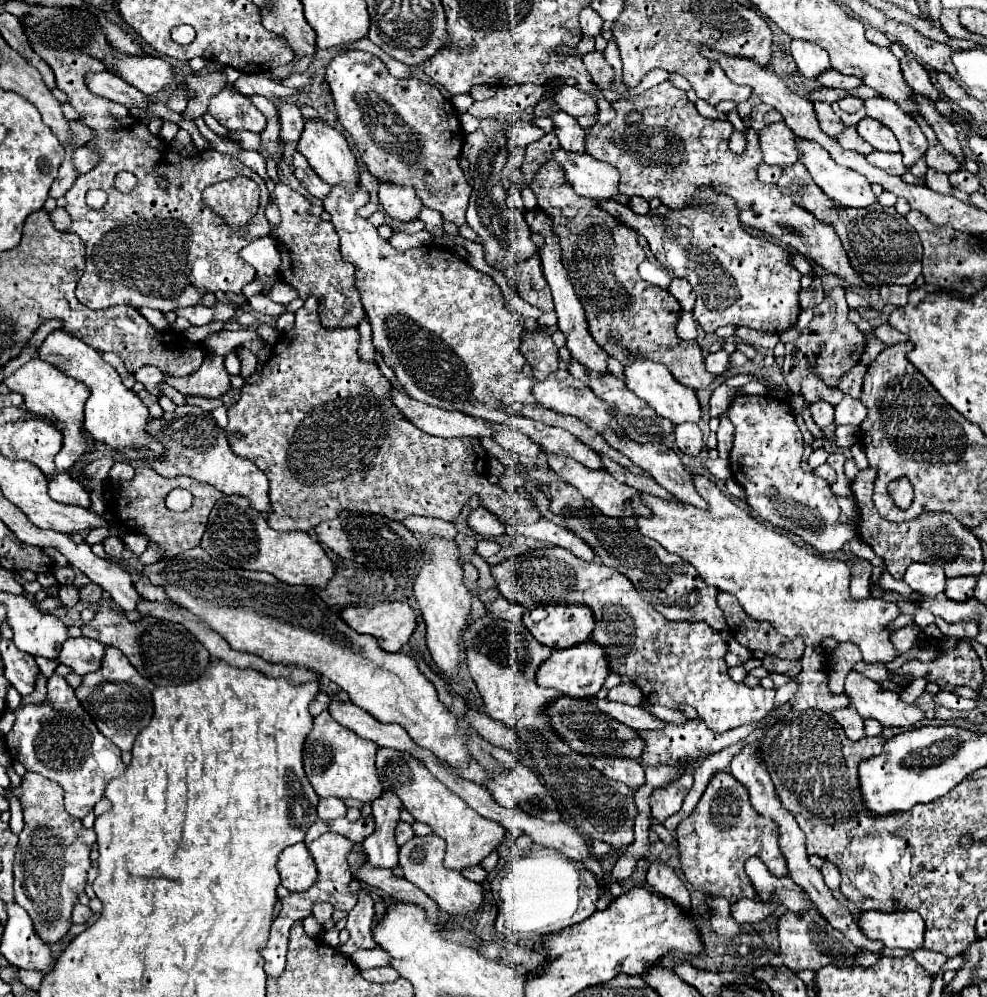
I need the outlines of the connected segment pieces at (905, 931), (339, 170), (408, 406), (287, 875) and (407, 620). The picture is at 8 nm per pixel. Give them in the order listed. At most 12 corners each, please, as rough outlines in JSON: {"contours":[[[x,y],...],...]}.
{"contours":[[[864,911],[858,925],[886,947],[916,951],[924,921],[916,911]],[[306,121],[298,151],[332,187],[350,193],[358,161],[342,133]],[[392,389],[394,405],[436,437],[492,437],[484,419]],[[306,843],[284,849],[278,861],[282,885],[306,891],[318,879]],[[408,603],[346,607],[340,617],[380,649],[400,651],[416,629]]]}

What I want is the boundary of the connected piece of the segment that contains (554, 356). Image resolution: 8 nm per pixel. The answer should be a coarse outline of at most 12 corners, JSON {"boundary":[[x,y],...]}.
{"boundary":[[522,317],[520,353],[534,381],[558,371],[558,347],[538,335],[536,319]]}

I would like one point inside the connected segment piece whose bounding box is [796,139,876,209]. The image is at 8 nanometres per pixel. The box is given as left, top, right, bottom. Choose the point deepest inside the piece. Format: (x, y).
(850, 189)

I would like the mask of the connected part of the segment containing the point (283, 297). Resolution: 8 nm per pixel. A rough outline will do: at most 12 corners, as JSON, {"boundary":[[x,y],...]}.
{"boundary":[[276,281],[268,297],[288,305],[298,297],[292,285]]}

